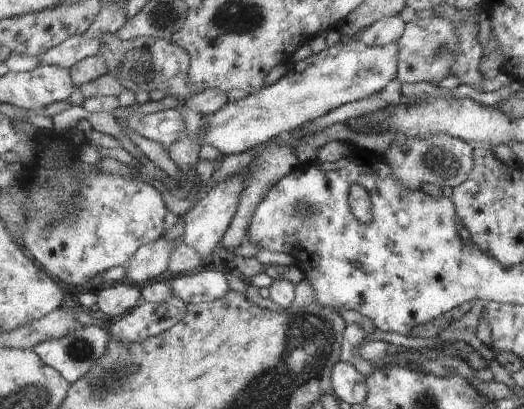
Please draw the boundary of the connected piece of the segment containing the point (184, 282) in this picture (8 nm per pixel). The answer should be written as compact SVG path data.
M209 266L194 273L179 275L169 280L176 296L189 304L211 303L224 298L228 284L225 274Z

